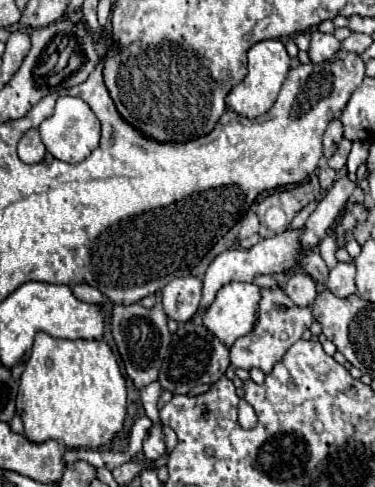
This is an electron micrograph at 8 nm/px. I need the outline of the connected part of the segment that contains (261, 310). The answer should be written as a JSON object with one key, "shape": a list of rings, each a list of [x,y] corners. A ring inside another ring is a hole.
{"shape":[[[276,287],[276,289],[262,289],[262,299],[258,305],[258,321],[254,325],[254,329],[240,337],[232,347],[230,347],[230,363],[236,369],[246,369],[250,371],[252,367],[260,367],[264,373],[270,373],[274,363],[282,359],[282,355],[286,353],[286,349],[296,343],[302,333],[314,323],[312,311],[308,307],[298,307],[294,305],[294,301],[290,301],[290,297],[286,297],[284,289]],[[284,335],[288,335],[288,339],[282,339]]]}

